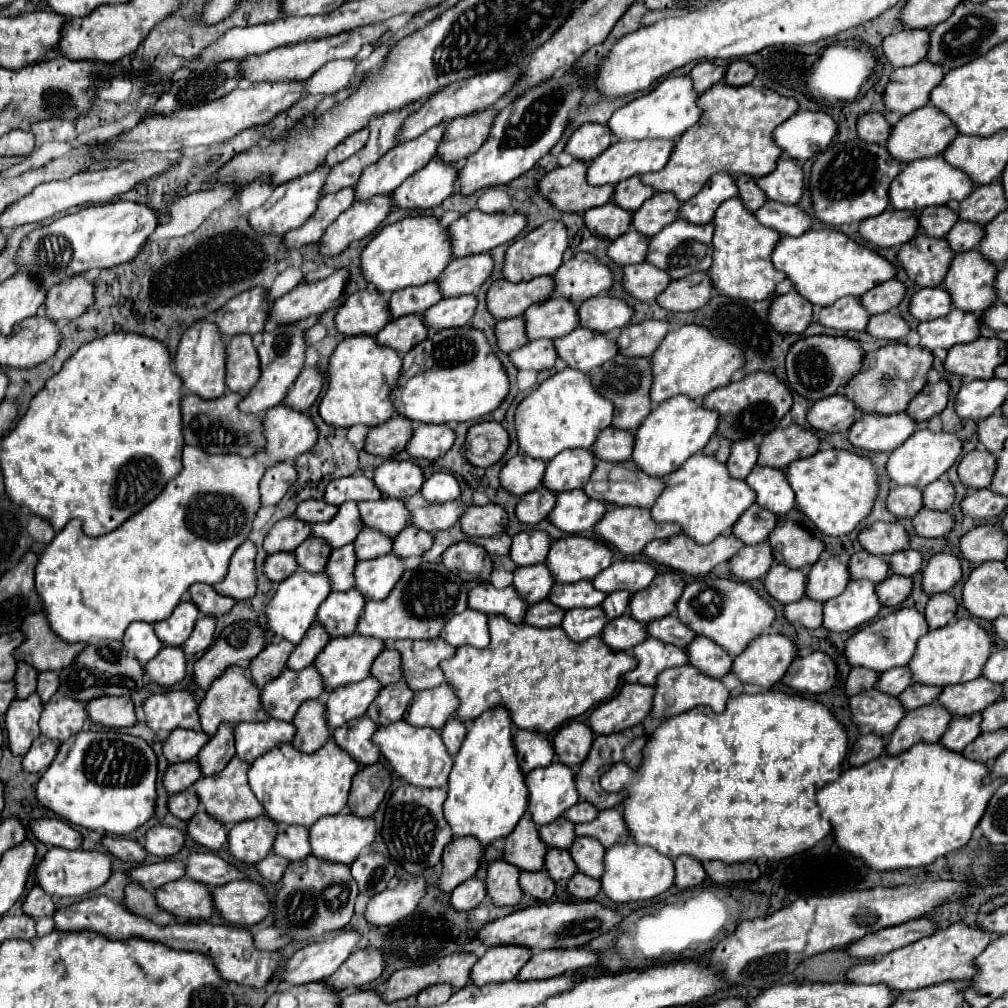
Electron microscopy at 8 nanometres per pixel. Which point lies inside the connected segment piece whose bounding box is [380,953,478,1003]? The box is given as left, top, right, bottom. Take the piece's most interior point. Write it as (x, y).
(453, 969)

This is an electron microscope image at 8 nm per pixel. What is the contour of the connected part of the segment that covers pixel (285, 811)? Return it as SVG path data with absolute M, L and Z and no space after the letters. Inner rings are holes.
M332 741L310 755L286 743L256 759L248 769L248 781L264 807L264 815L276 825L312 827L320 817L338 815L346 809L350 783L356 771L358 763L344 755Z

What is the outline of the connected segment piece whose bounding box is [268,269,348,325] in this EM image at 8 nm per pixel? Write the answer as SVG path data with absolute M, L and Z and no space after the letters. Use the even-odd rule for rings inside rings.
M338 269L324 281L316 281L316 283L302 281L290 293L276 299L268 315L278 325L292 325L312 315L320 315L328 309L334 309L340 305L346 279L348 279L348 271Z

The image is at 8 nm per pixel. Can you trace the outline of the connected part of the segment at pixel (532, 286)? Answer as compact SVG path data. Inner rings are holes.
M536 277L526 283L508 283L504 279L494 281L486 293L486 307L498 321L520 317L530 305L544 301L552 295L554 283L550 277Z

